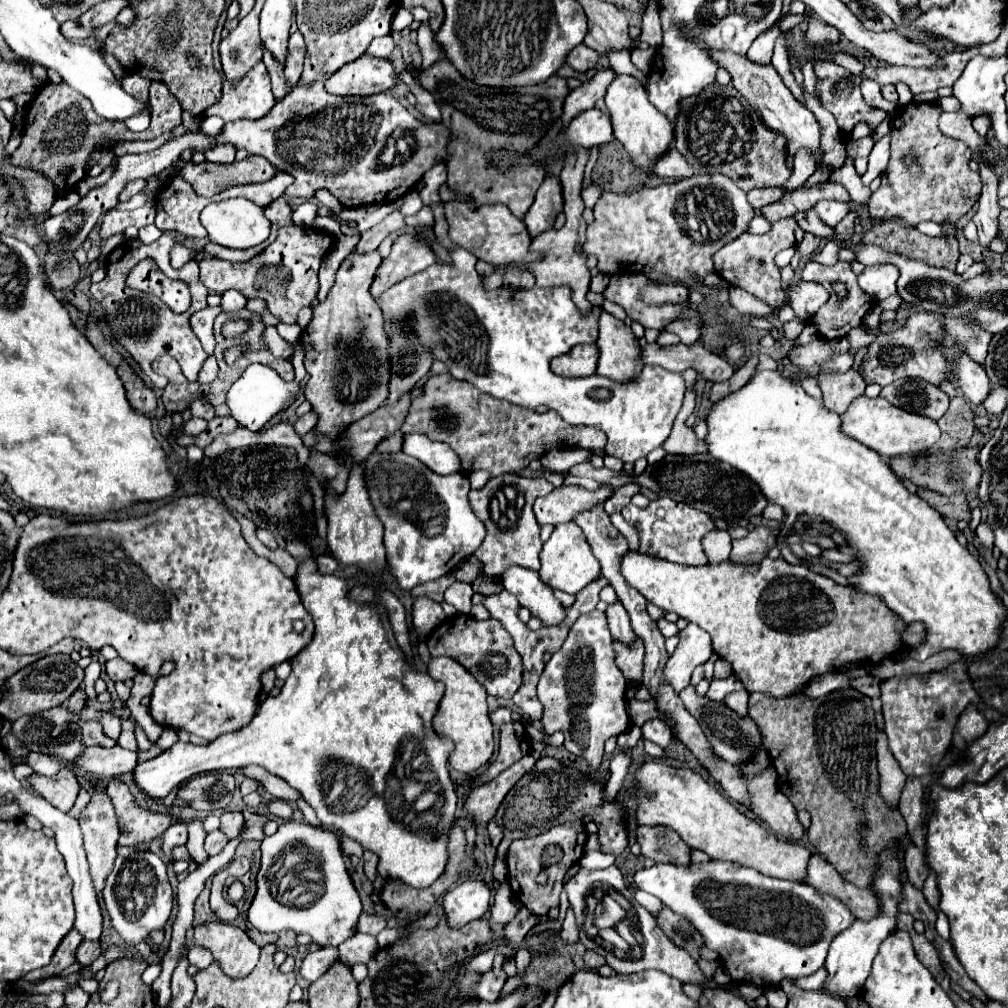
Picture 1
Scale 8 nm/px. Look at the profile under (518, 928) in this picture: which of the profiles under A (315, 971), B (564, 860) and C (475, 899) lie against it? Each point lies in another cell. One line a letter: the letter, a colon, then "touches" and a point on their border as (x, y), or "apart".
A: apart
B: touches (531, 910)
C: apart

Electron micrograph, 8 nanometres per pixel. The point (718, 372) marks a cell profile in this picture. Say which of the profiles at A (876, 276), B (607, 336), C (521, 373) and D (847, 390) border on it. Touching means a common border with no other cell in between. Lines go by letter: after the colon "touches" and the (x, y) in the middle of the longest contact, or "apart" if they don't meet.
A: apart
B: touches (641, 358)
C: touches (663, 367)
D: apart

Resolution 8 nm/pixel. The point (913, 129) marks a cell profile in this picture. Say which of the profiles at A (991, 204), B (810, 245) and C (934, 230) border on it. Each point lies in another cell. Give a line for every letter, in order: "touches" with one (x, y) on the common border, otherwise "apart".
A: touches (980, 185)
B: apart
C: touches (929, 220)

